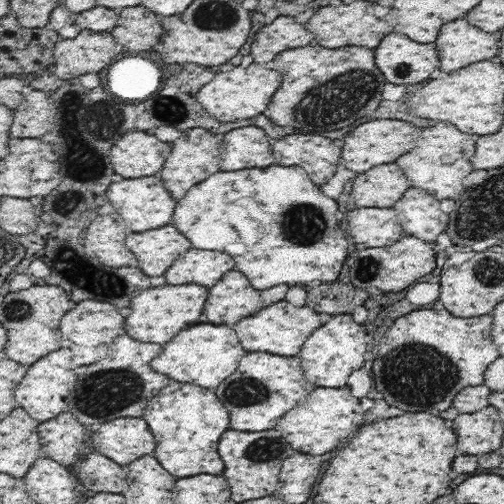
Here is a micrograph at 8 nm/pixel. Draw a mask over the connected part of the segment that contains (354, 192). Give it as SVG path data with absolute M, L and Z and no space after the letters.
M394 162L357 173L349 196L356 208L392 209L408 188L406 175Z

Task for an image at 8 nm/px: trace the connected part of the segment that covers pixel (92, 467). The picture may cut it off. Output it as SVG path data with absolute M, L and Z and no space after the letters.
M94 451L84 462L80 462L76 477L82 487L90 491L120 494L128 486L128 478L123 467Z

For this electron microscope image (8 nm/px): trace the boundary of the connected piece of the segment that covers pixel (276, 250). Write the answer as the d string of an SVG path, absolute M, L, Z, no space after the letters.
M268 166L268 168L256 167L230 172L220 170L214 173L212 178L203 180L200 184L196 184L194 188L188 190L188 194L176 205L171 224L192 242L193 248L200 250L220 250L220 252L230 254L230 256L234 258L234 262L236 262L236 268L248 276L250 284L252 284L256 290L266 290L266 288L276 286L276 284L298 286L300 285L298 282L302 282L302 284L308 284L308 282L312 282L312 280L334 282L334 280L338 278L340 268L344 268L345 260L348 258L346 255L346 252L348 252L348 241L344 239L344 234L342 234L342 230L338 227L338 220L336 219L338 212L338 204L336 201L328 198L321 187L314 184L308 176L308 173L302 170L300 166Z

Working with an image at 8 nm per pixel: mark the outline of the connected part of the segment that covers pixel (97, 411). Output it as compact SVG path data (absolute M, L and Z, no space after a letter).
M118 336L114 340L114 350L100 362L74 368L77 382L70 400L68 412L72 413L82 424L110 422L118 418L140 418L148 400L170 384L171 378L157 373L150 368L152 358L162 352L162 346L136 342L130 336Z

